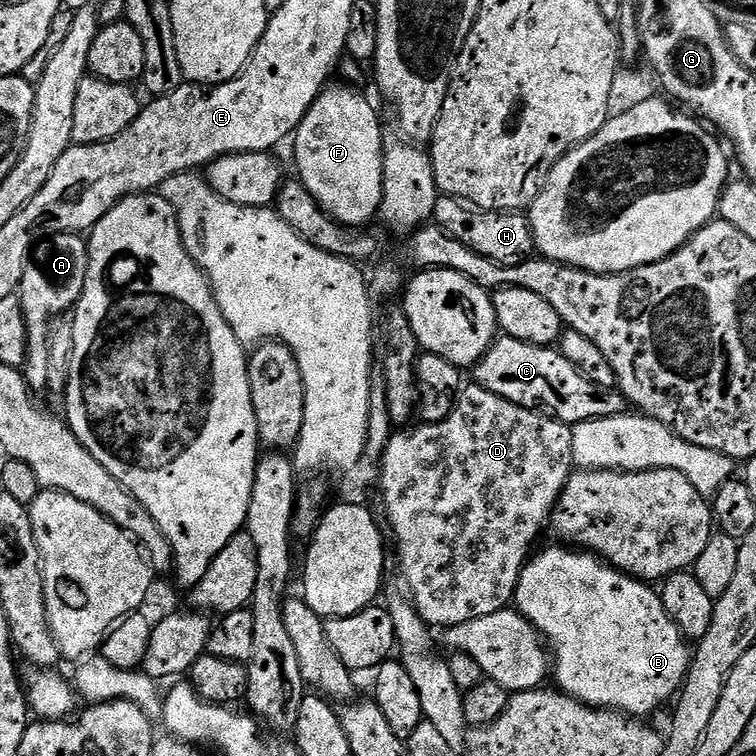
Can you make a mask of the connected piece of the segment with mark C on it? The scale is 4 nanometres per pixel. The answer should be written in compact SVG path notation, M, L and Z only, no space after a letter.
M501 335L492 348L477 362L474 369L475 383L480 387L490 390L490 394L498 394L510 402L514 402L523 408L535 408L549 416L555 416L557 420L566 425L586 422L594 418L610 418L611 416L623 416L626 412L626 401L619 388L607 388L592 382L565 358L561 351L549 346L543 348L530 342L518 342L514 338Z

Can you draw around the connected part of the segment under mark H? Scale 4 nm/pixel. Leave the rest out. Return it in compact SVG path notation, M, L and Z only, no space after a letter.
M437 195L432 211L434 222L450 238L458 238L462 246L470 246L474 254L490 258L502 266L518 266L533 259L536 252L536 239L532 233L531 219L523 211L485 212L483 208L474 208L457 196Z

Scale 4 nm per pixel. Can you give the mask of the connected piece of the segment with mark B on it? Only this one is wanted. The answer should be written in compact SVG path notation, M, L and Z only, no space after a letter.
M559 547L537 551L525 563L516 587L515 611L522 613L546 641L554 661L555 687L559 691L592 708L623 712L633 718L648 718L644 716L658 711L684 687L688 667L692 664L689 641L664 609L661 593L652 589L655 587L635 576L627 576L587 550Z

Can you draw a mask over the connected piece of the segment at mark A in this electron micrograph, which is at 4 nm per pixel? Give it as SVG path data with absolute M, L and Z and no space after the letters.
M58 232L39 241L34 249L34 263L24 272L18 289L28 334L28 354L22 371L24 381L33 393L43 393L48 387L50 378L48 338L52 334L53 321L75 309L86 286L87 269L88 241L83 235L75 232Z

